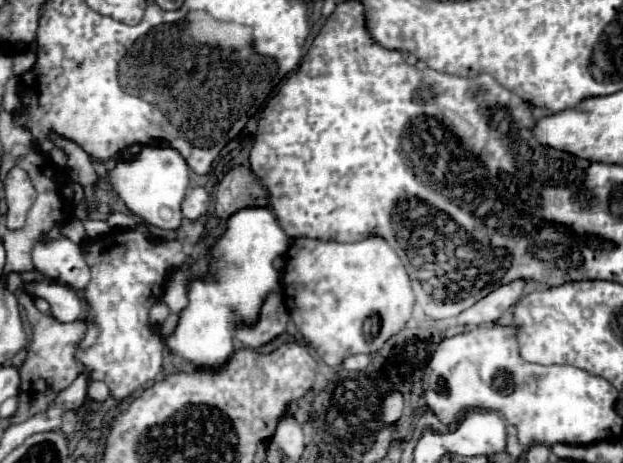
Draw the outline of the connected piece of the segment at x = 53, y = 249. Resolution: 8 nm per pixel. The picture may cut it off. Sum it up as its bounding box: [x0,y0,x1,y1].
[33,237,89,291]

